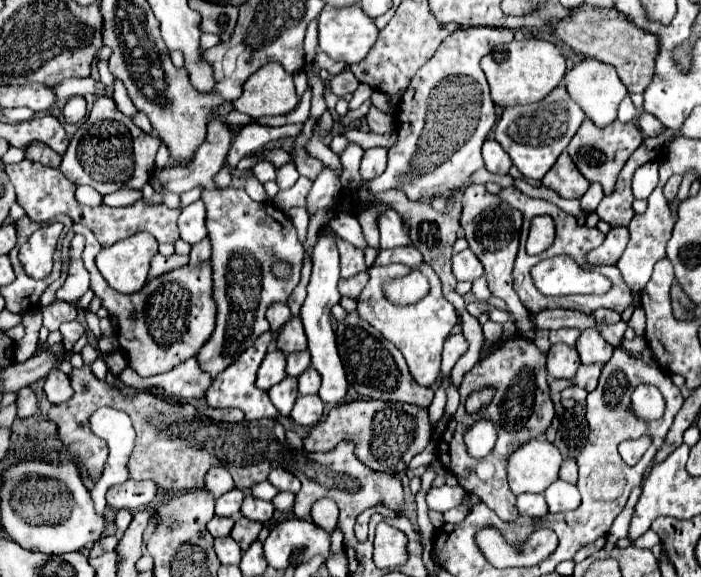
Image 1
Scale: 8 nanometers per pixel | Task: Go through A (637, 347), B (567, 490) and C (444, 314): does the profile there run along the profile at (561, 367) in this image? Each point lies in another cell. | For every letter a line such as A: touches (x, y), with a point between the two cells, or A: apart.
A: apart
B: apart
C: apart

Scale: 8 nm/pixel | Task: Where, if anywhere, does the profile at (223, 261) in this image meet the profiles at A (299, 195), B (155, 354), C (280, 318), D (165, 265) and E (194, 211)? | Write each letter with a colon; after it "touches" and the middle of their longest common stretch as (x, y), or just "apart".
A: touches (278, 208)
B: touches (215, 304)
C: touches (266, 310)
D: apart
E: touches (205, 216)

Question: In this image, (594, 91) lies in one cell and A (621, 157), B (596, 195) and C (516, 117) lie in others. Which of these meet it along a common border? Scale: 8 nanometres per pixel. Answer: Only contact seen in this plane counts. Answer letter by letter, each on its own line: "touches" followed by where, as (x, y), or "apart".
A: touches (597, 125)
B: apart
C: touches (574, 100)

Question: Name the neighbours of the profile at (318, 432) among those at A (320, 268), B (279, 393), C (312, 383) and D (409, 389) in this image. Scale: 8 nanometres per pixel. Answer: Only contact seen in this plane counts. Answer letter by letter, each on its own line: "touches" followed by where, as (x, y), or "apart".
A: touches (337, 405)
B: apart
C: apart
D: touches (397, 401)

